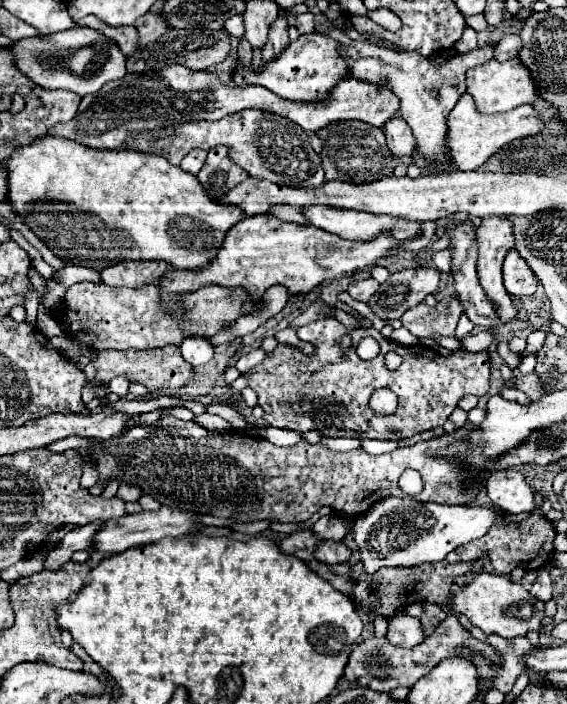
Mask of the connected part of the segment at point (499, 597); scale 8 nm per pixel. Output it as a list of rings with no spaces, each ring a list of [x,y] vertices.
[[[479,574],[475,576],[461,592],[453,596],[453,602],[449,606],[457,614],[465,614],[469,622],[477,628],[481,628],[485,634],[499,634],[505,638],[515,636],[527,636],[527,632],[541,634],[543,630],[543,618],[545,618],[545,604],[529,594],[521,584],[511,582],[505,576],[499,574]]]

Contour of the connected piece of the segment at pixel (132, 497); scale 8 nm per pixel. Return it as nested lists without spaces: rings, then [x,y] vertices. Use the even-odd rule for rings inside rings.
[[[121,484],[117,490],[117,496],[125,502],[135,502],[141,496],[141,490],[139,486],[133,486],[133,484]]]

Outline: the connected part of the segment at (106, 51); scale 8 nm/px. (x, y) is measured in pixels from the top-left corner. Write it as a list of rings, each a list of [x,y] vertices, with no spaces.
[[[73,26],[65,32],[49,34],[45,38],[41,36],[23,38],[23,40],[17,40],[11,46],[11,50],[13,50],[13,56],[17,58],[17,64],[21,64],[21,70],[25,70],[25,74],[29,74],[33,82],[49,90],[53,88],[71,90],[79,96],[95,94],[103,88],[103,84],[111,80],[119,80],[127,72],[125,54],[117,46],[117,42],[87,26]]]

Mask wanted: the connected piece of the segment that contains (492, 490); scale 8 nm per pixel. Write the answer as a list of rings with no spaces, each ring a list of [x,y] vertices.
[[[513,468],[495,470],[487,478],[485,488],[493,506],[501,508],[503,512],[521,514],[533,510],[535,506],[535,494],[531,486],[525,482],[523,474]]]

